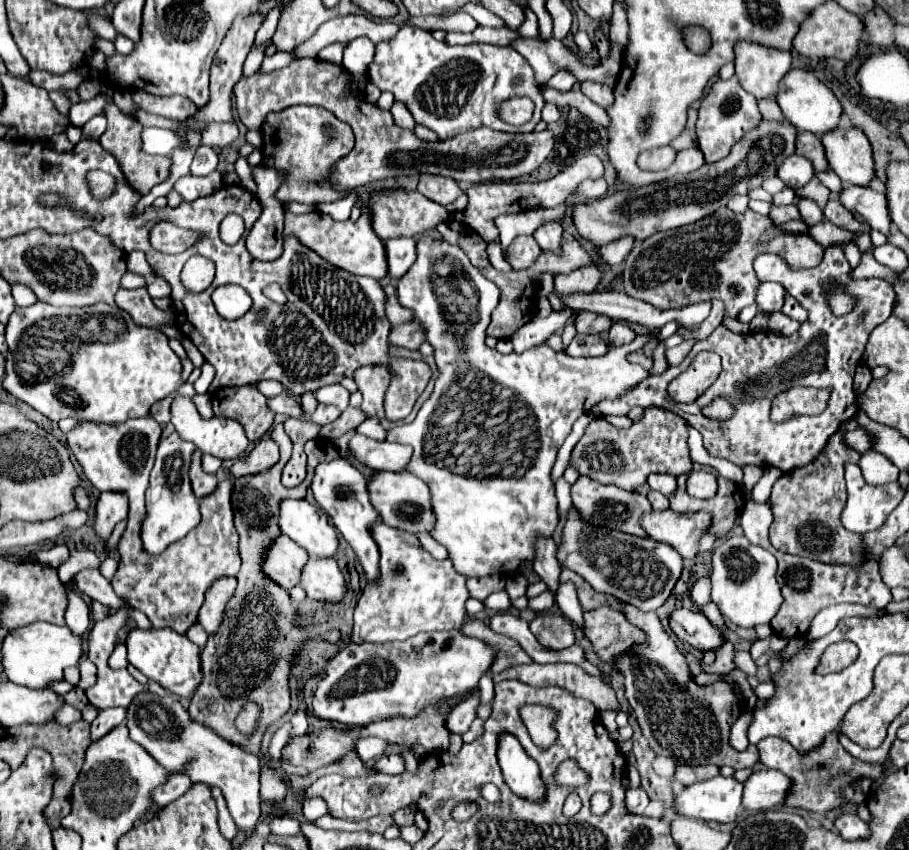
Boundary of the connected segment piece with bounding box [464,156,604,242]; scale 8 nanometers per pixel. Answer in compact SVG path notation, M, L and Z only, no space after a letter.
M584 156L580 160L576 160L576 164L564 168L564 172L560 172L558 176L554 176L548 182L520 182L520 184L512 184L512 182L484 182L484 184L474 184L468 188L468 206L464 210L466 214L466 224L472 226L472 230L476 230L486 242L496 240L498 232L494 224L494 218L504 214L506 208L518 206L520 212L522 210L530 210L530 208L554 208L558 204L562 204L566 200L566 196L586 178L600 178L604 174L604 164L598 156Z

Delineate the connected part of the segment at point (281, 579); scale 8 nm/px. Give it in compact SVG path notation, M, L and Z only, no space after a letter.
M280 534L270 542L270 546L264 552L262 572L268 580L288 590L298 584L300 568L306 564L306 560L308 560L306 550L294 544L288 536Z

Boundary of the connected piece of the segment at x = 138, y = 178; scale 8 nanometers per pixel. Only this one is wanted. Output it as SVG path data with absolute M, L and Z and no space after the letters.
M108 104L104 108L104 112L106 112L106 118L108 118L108 128L100 136L100 146L118 160L120 170L124 172L124 178L126 178L128 186L134 192L140 192L140 196L146 196L156 184L162 184L162 182L168 180L170 168L172 168L172 158L170 156L152 156L152 154L146 154L142 150L142 136L140 136L142 134L142 124L138 124L130 116L122 114L116 108L116 104Z

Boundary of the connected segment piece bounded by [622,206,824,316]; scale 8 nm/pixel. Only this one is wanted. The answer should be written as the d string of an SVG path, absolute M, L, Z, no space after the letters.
M720 208L712 216L680 230L658 232L644 242L636 242L624 262L622 286L632 298L644 300L654 308L684 308L700 300L720 298L726 304L726 316L738 316L748 304L754 304L758 278L754 274L754 258L758 252L772 252L780 258L822 258L824 248L808 234L792 236L792 244L766 244L760 248L758 236L772 226L768 216L752 210L734 214L730 208Z

